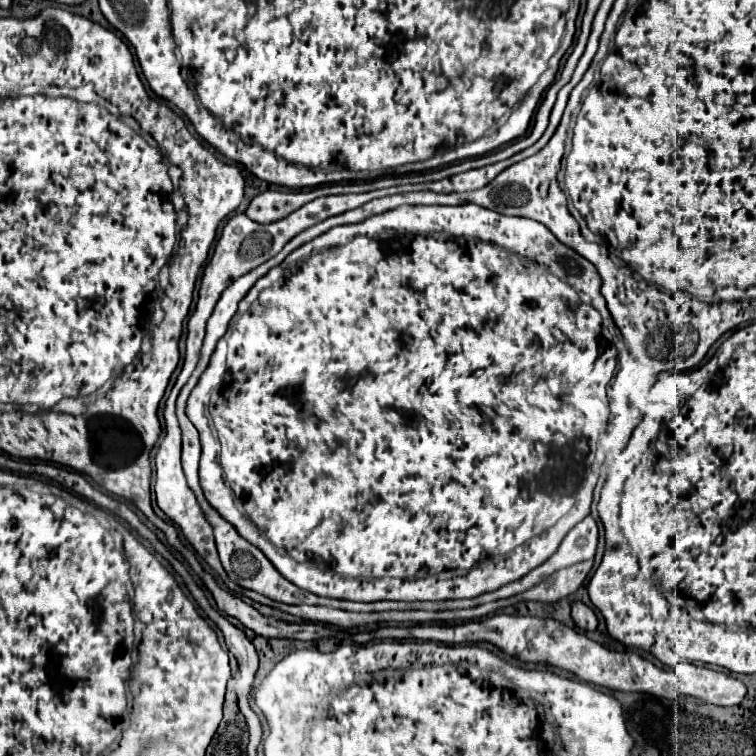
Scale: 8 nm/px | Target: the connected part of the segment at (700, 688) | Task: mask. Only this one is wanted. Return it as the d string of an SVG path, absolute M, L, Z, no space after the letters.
M684 661L674 669L674 673L678 677L678 691L682 695L690 695L718 707L734 707L746 695L742 681L708 667Z

